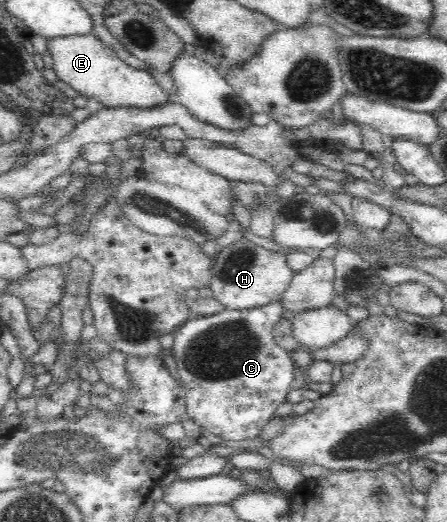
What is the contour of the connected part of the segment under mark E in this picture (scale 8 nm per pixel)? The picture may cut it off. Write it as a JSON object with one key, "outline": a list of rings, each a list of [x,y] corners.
{"outline":[[[92,33],[47,38],[47,51],[53,59],[58,80],[69,84],[85,99],[97,99],[103,107],[150,108],[170,101],[151,74],[129,66]]]}

